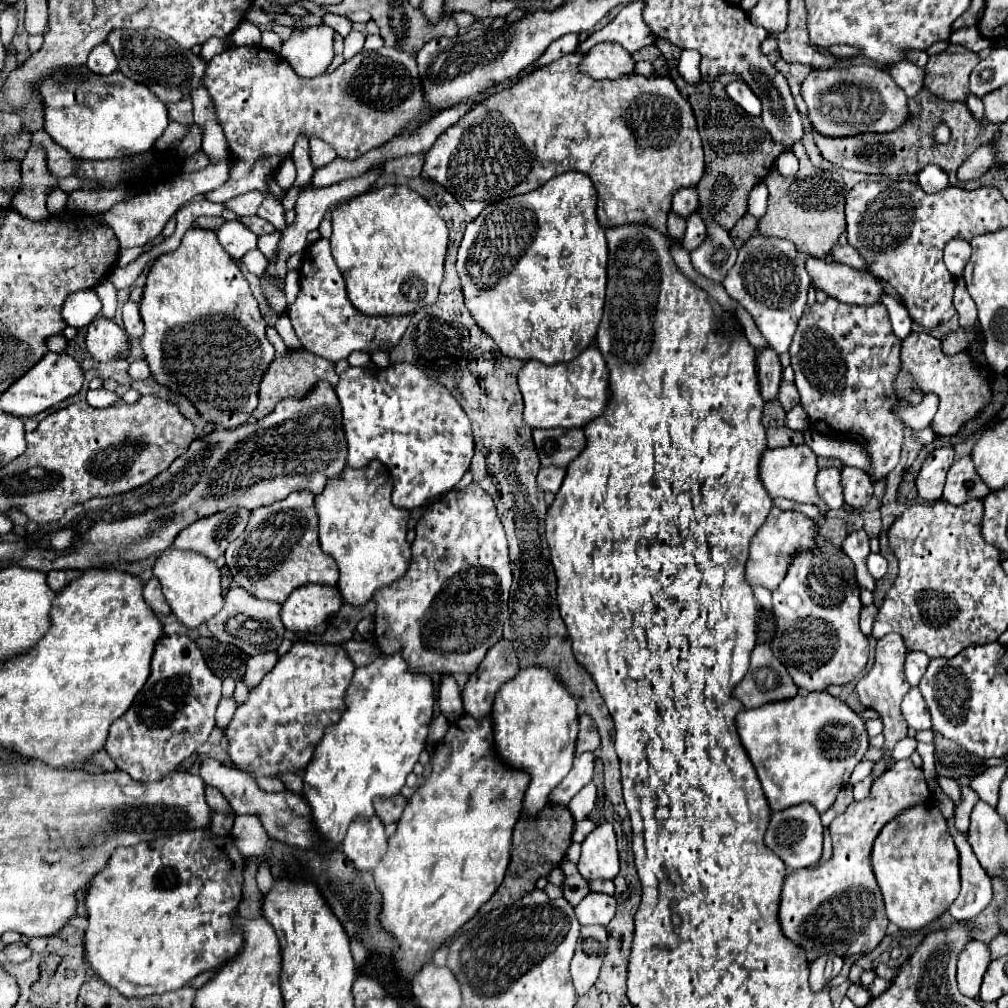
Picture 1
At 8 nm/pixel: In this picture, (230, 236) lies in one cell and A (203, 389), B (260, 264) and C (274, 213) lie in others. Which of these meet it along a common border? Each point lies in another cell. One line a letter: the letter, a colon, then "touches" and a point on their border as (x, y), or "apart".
A: touches (224, 250)
B: touches (247, 252)
C: apart

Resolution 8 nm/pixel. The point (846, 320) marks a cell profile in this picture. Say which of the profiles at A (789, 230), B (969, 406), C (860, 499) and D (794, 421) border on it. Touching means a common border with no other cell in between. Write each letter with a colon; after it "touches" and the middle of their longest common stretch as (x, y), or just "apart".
A: apart
B: touches (900, 355)
C: touches (870, 479)
D: touches (806, 415)

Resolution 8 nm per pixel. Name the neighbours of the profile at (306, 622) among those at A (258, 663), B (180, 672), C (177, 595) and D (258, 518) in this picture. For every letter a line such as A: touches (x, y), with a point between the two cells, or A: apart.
A: apart
B: apart
C: apart
D: touches (306, 584)

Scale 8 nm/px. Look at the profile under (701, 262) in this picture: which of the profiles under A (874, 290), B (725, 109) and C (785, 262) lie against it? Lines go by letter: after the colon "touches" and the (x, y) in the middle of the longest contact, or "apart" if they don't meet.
A: apart
B: touches (718, 223)
C: touches (732, 266)

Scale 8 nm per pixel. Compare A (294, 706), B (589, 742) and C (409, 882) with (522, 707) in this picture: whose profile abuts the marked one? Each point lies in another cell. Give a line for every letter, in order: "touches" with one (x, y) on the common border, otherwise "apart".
A: apart
B: touches (577, 735)
C: touches (509, 764)

